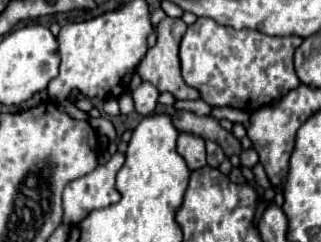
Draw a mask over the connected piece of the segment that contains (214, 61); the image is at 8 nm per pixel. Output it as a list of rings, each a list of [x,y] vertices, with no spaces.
[[[197,18],[187,32],[183,34],[179,58],[181,58],[181,72],[187,86],[195,88],[209,106],[231,106],[245,112],[255,112],[273,100],[287,96],[293,88],[299,86],[295,68],[293,68],[293,52],[301,46],[301,36],[267,36],[259,30],[235,30],[229,26],[217,24],[213,18]]]

